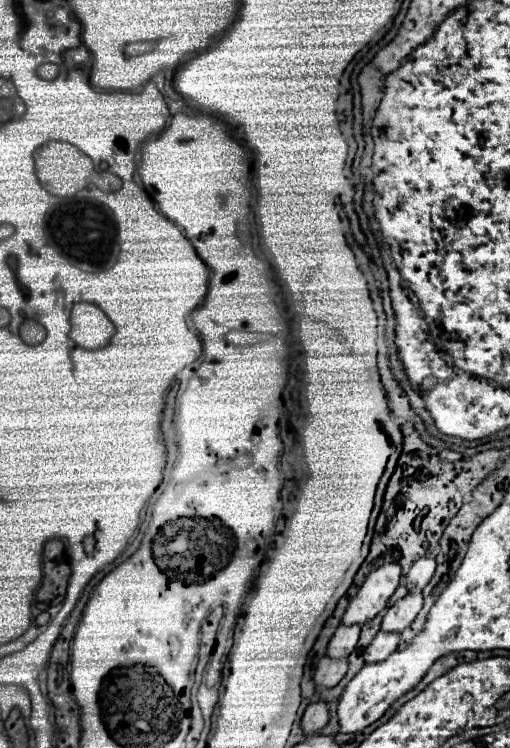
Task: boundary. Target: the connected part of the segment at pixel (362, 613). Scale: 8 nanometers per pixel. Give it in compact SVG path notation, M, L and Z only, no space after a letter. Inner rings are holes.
M382 564L382 568L372 570L358 594L350 600L350 606L342 618L342 624L364 624L384 610L388 598L394 594L400 582L400 564Z

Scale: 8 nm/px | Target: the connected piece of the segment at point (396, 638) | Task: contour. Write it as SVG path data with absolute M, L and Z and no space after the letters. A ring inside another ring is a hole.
M380 630L374 640L368 644L368 648L364 650L364 660L370 662L380 662L386 660L386 656L390 656L390 652L394 652L398 648L400 642L400 634L398 632L384 632Z

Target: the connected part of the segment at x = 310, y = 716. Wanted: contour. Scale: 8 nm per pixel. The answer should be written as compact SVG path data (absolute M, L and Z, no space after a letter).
M314 702L306 708L304 712L304 718L302 718L302 730L304 732L318 732L322 730L330 720L330 710L328 710L328 704L326 702Z

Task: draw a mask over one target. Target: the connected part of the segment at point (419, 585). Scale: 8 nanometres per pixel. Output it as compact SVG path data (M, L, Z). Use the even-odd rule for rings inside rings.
M422 556L422 558L418 558L418 560L412 564L412 568L410 568L410 572L406 574L406 578L404 578L406 588L408 588L410 592L420 592L420 590L430 582L430 578L434 576L434 570L436 570L436 560L434 560L432 556Z

